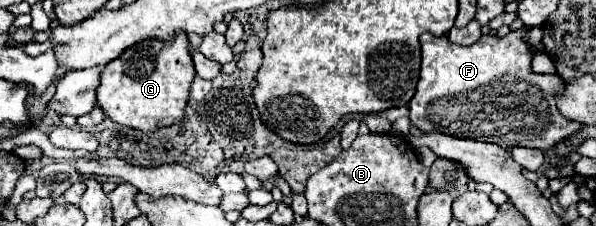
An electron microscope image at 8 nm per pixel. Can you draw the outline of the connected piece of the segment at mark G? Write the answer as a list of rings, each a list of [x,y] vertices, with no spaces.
[[[178,31],[172,41],[144,39],[106,63],[96,97],[104,115],[114,123],[138,131],[156,131],[182,121],[194,77],[196,71],[188,49],[188,37],[184,31]]]

